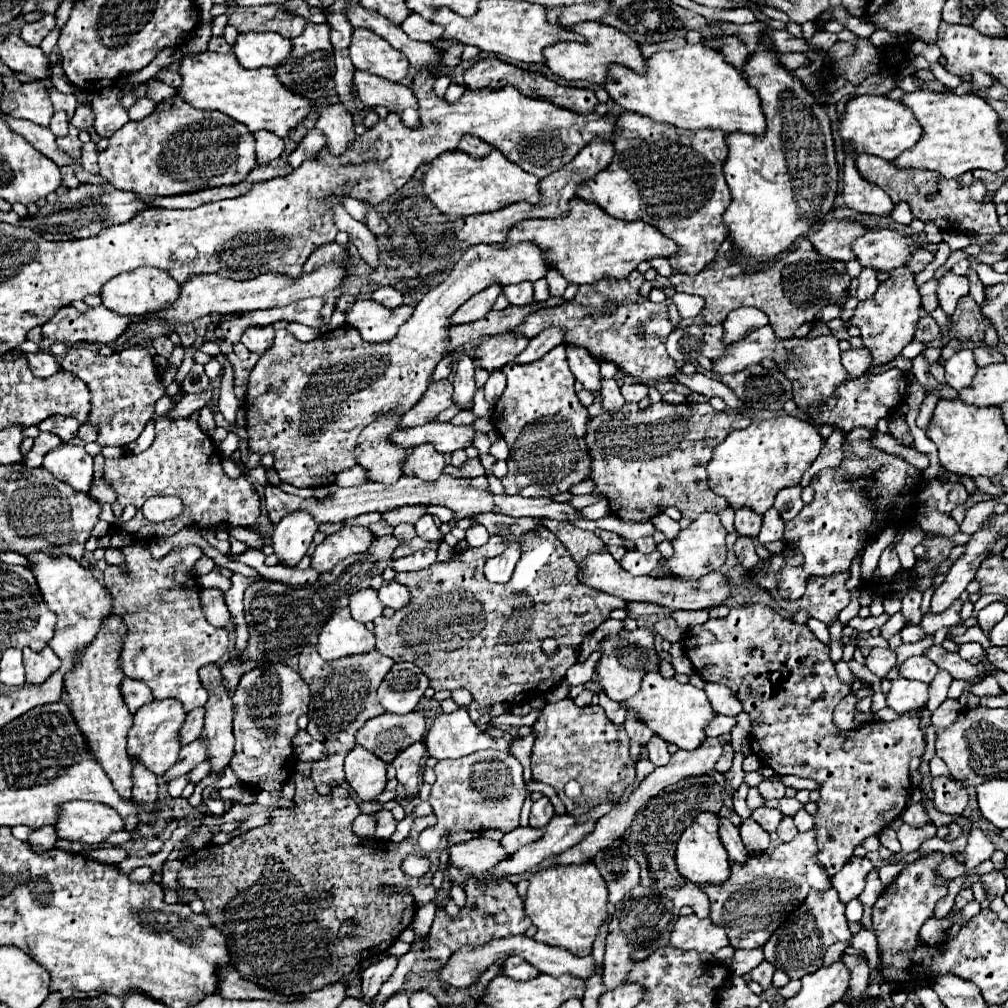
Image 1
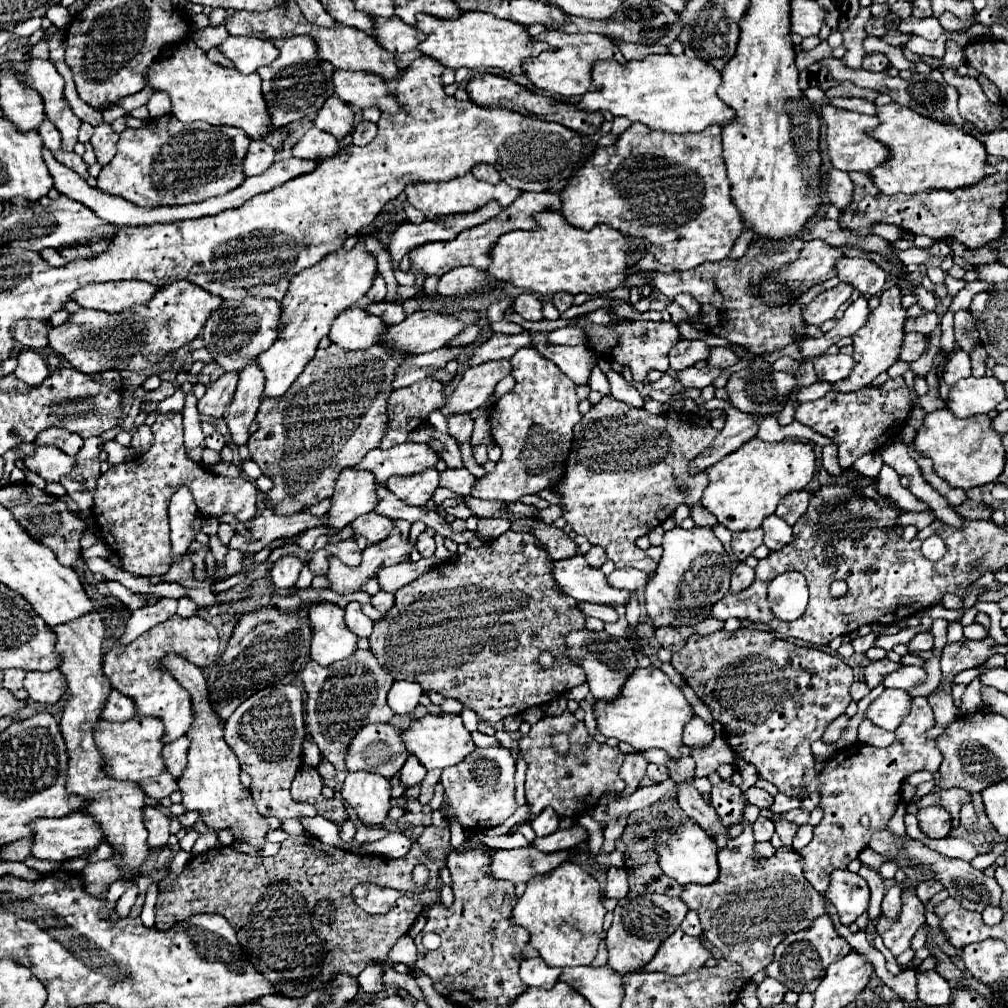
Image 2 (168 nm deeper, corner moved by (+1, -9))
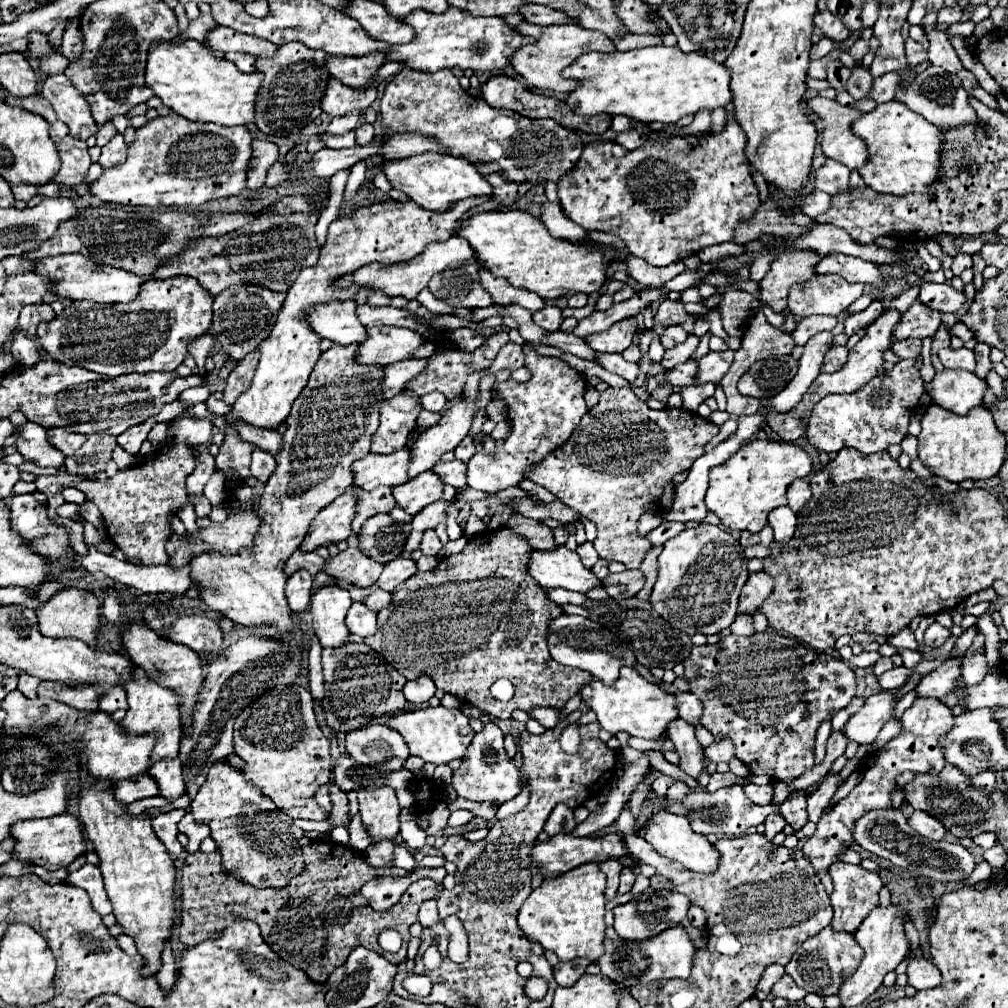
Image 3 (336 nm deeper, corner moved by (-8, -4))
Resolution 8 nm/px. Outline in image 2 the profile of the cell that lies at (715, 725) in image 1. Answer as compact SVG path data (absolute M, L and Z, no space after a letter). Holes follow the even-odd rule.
M697 715L691 717L691 721L683 727L683 743L687 747L695 747L699 743L711 743L713 741L713 727L707 725Z

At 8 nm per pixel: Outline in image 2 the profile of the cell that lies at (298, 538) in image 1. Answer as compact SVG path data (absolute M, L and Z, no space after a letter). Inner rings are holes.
M295 555L281 557L279 561L275 561L275 567L271 569L271 581L273 581L273 585L277 589L283 589L283 591L293 589L295 583L297 583L301 567L303 567L303 563Z

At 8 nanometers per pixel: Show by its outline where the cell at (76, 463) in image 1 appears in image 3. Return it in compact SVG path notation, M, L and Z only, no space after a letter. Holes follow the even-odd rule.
M26 422L22 428L22 438L16 440L16 448L18 452L28 460L28 462L36 462L38 466L54 466L60 468L64 464L64 454L60 454L60 450L56 450L56 446L52 446L46 440L46 430L42 426L36 426L34 422Z

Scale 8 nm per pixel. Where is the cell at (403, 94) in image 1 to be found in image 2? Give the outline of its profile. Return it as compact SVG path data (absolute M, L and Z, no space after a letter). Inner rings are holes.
M335 69L333 85L335 85L337 97L355 109L365 109L365 107L373 107L373 105L387 113L395 113L399 109L399 105L395 103L395 97L385 93L385 89L383 89L383 87L387 87L385 81L371 71Z

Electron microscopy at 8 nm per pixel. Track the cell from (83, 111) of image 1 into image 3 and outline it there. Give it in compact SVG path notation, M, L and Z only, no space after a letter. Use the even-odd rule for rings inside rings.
M106 122L106 124L100 126L100 130L96 132L96 144L98 144L98 146L104 146L114 134L116 134L114 124L112 124L112 122Z

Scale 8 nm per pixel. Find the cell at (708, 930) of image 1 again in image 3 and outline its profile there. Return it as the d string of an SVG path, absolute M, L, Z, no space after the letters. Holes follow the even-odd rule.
M674 926L670 930L664 930L656 938L644 942L624 942L620 938L616 940L606 938L604 946L606 952L598 960L602 974L614 982L622 982L628 988L632 988L634 984L648 984L660 978L688 978L694 966L694 954L698 952L684 926Z

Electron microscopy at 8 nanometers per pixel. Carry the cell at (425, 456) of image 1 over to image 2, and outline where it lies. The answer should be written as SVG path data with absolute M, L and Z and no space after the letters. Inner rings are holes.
M429 467L427 471L411 475L409 479L391 477L385 487L407 505L421 507L433 497L433 491L439 487L439 471L435 467Z

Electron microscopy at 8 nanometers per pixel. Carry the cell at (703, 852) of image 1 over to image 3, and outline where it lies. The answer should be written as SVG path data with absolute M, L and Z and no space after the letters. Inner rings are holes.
M660 810L660 812L654 814L654 818L648 822L648 826L644 830L640 830L638 834L642 838L646 838L660 856L664 856L672 862L680 862L690 872L702 872L702 874L716 872L716 866L718 866L718 860L720 860L718 850L714 848L714 844L710 844L706 840L704 834L696 834L692 830L686 816L674 816L674 814L668 814L666 810Z

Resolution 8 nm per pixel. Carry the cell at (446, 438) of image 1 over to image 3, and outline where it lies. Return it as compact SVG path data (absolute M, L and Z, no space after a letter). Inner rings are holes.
M402 448L392 454L366 454L352 464L354 482L364 490L378 486L398 486L408 478L408 462L412 462L410 448Z

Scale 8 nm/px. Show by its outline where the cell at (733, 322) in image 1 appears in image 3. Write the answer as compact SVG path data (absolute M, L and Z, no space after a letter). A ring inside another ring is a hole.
M732 350L708 352L704 358L698 360L698 382L696 384L720 382L724 378L724 374L730 370L732 358L734 358Z

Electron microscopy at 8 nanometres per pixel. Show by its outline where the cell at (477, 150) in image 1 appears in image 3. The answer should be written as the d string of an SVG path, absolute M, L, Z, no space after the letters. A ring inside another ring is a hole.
M488 174L488 184L494 190L494 200L508 206L518 198L518 184L516 182L504 182L504 178L500 178L500 174Z

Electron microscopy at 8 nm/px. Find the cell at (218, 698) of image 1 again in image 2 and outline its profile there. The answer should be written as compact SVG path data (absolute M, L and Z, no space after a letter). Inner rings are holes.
M167 653L161 659L161 667L167 669L183 689L187 689L195 713L193 723L185 733L191 745L187 751L187 767L183 771L183 777L179 779L179 791L183 793L181 803L187 811L197 811L209 829L229 829L233 833L233 839L245 841L255 849L263 849L269 825L265 823L265 817L257 813L251 791L245 789L239 781L239 761L235 759L235 753L227 747L223 739L223 723L219 723L219 719L215 719L215 713L211 711L203 671L175 653Z

